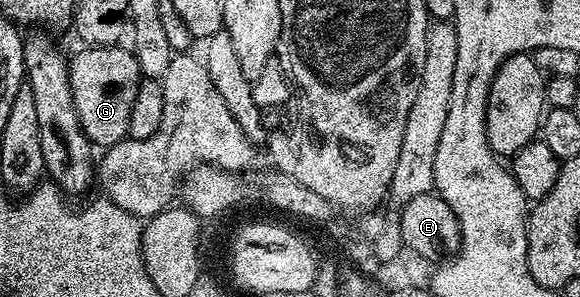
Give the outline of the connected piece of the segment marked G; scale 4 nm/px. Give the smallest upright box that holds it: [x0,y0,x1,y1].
[69,46,141,150]

